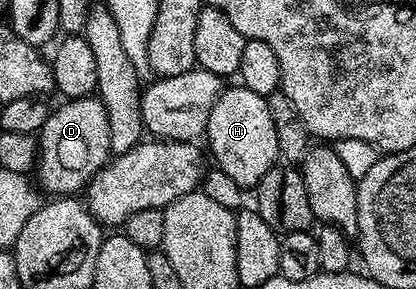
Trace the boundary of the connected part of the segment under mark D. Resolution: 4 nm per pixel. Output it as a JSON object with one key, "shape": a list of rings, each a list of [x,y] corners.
{"shape":[[[97,96],[66,99],[61,104],[48,113],[37,135],[39,153],[35,176],[38,176],[42,184],[40,187],[45,192],[47,190],[49,194],[67,196],[84,189],[92,175],[103,169],[111,156],[111,145],[105,106]]]}

